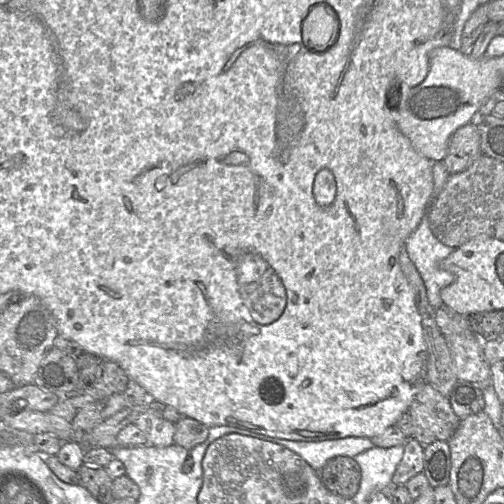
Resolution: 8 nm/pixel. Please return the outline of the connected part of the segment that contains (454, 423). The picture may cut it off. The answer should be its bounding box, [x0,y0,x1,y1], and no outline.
[406,383,460,445]

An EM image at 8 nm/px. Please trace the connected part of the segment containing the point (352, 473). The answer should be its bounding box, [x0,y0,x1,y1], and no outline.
[319,455,361,499]

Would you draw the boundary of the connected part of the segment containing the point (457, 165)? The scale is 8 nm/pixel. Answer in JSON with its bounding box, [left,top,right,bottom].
[443,123,484,174]

